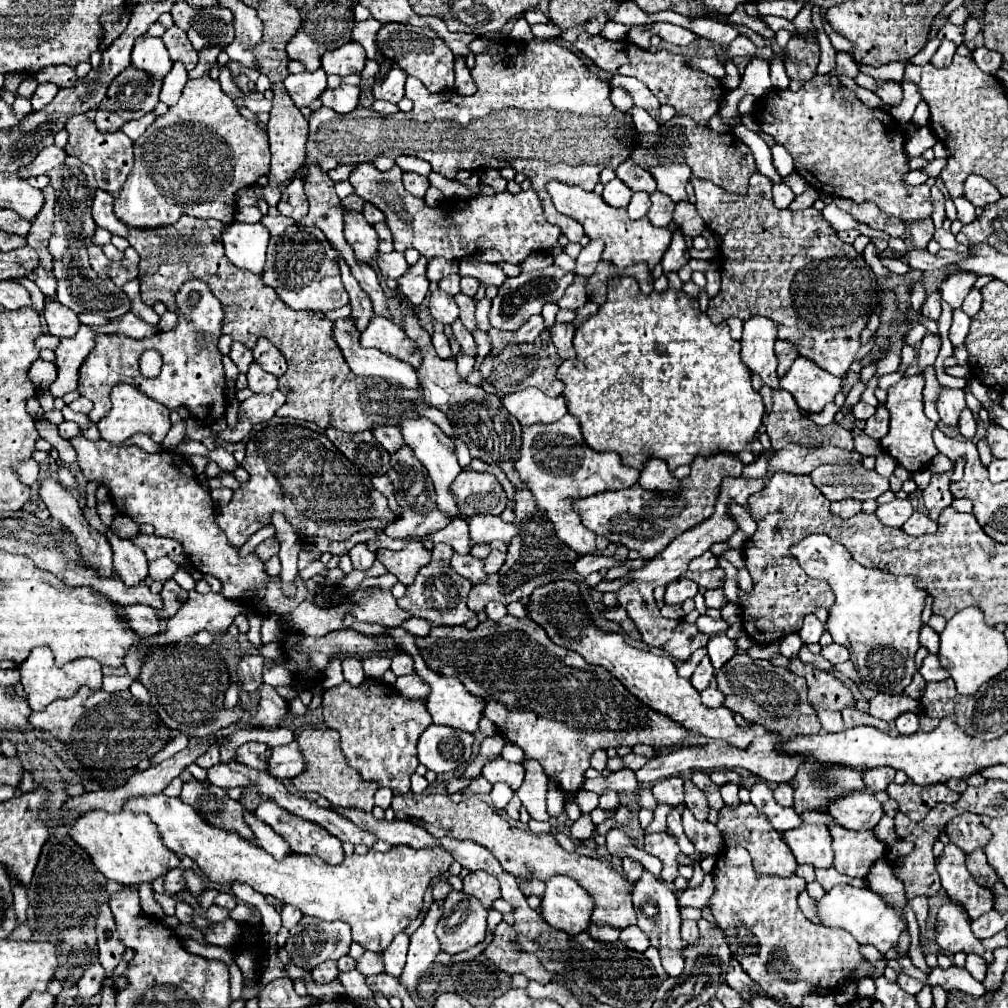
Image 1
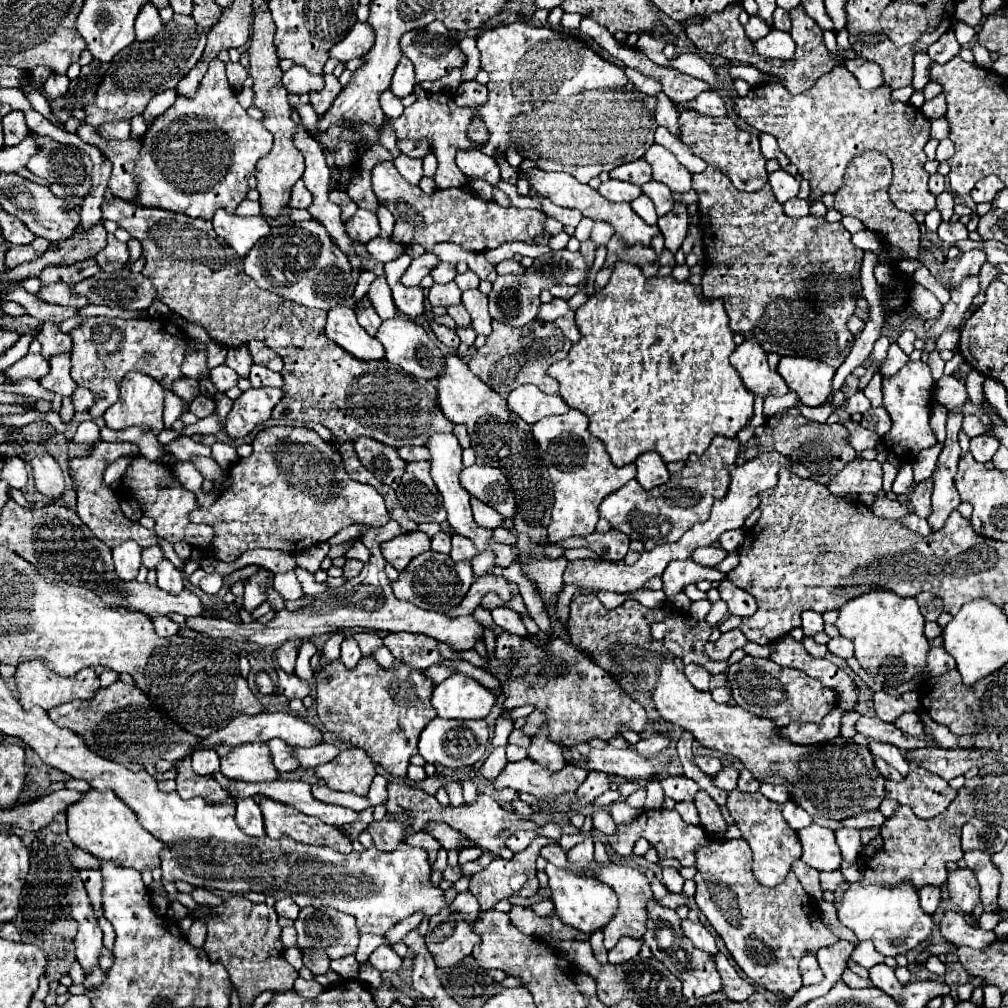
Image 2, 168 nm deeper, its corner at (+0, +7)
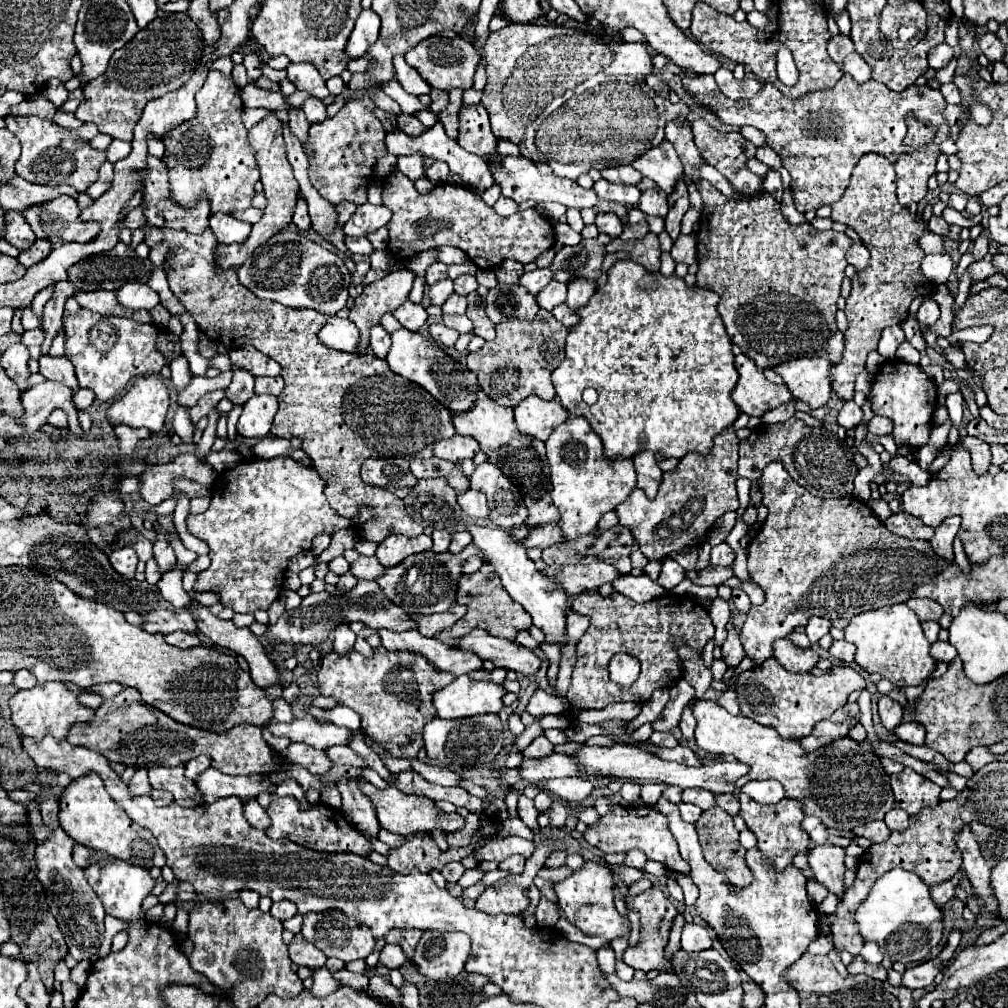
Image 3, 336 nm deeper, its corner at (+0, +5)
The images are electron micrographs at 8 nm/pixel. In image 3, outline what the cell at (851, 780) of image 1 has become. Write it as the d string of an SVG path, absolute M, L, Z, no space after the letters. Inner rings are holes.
M697 700L691 708L697 718L695 740L705 752L735 756L739 762L751 766L751 778L755 780L779 780L787 798L807 800L803 802L805 814L819 816L827 828L853 830L859 824L883 820L885 812L895 806L889 774L883 770L879 758L851 738L841 738L809 754L797 740L783 740L775 728L761 726L751 718L731 716L715 702Z

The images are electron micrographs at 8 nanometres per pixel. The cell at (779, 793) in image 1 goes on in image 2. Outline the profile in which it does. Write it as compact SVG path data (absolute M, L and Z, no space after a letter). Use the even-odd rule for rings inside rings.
M761 784L761 794L777 804L785 804L789 800L789 792L781 784Z

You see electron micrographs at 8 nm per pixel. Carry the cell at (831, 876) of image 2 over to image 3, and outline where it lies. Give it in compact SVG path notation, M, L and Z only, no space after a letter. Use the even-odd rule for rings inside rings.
M807 880L807 896L809 896L811 904L819 906L827 894L829 894L829 892L827 892L827 888L825 888L825 886L821 886L817 880Z

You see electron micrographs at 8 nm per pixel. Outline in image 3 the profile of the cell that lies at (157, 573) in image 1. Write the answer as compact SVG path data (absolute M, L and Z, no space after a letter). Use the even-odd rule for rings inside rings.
M137 536L135 544L131 544L131 546L135 548L135 552L137 552L141 562L147 562L149 558L153 558L153 542L147 540L145 536Z

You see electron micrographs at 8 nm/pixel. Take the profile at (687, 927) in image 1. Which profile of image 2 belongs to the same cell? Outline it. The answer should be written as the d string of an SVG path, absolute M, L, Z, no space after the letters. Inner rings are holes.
M685 918L685 920L681 920L681 930L697 948L701 948L701 950L705 950L709 954L717 954L713 934L701 922L691 922L691 920Z

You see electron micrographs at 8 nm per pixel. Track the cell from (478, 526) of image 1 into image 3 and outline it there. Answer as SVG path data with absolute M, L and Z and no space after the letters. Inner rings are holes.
M467 490L457 496L457 502L463 508L463 512L471 518L487 518L489 516L489 508L487 508L487 500L485 500L483 492Z

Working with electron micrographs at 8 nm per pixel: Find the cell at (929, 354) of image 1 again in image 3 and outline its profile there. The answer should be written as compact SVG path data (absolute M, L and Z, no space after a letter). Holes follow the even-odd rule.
M987 254L983 260L977 260L977 262L973 262L973 264L969 266L971 276L973 276L973 282L979 282L979 280L989 278L989 276L993 276L993 274L999 272L999 270L991 264L991 260L993 260L993 254Z

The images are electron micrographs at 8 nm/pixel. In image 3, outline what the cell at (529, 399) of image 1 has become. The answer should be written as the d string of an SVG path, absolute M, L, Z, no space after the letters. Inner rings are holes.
M529 396L515 408L515 422L519 432L543 442L567 418L569 418L569 412L563 408L559 400L545 402L545 400L539 400L537 396Z

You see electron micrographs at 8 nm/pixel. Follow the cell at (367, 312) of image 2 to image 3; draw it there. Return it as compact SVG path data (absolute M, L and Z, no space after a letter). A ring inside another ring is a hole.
M381 326L371 328L371 350L373 350L373 354L379 358L385 358L389 348L391 348L391 338L387 336L387 332Z

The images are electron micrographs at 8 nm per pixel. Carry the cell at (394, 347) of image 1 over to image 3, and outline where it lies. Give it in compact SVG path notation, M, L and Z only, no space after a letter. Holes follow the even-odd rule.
M401 328L391 334L391 340L393 340L393 346L387 354L387 364L389 364L391 372L395 372L395 374L419 384L427 392L431 392L431 396L435 400L439 400L439 404L443 404L453 414L467 412L473 408L473 404L477 400L479 384L477 384L477 376L467 366L453 360L435 340L423 338L419 332L409 332L409 330Z

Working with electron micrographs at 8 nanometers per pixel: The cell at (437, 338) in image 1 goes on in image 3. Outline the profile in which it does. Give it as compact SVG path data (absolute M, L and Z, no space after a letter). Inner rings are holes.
M431 324L431 326L429 326L429 332L431 332L431 338L433 338L437 344L445 346L445 348L451 348L451 346L455 344L455 340L459 338L459 334L457 334L455 330L447 328L445 324Z

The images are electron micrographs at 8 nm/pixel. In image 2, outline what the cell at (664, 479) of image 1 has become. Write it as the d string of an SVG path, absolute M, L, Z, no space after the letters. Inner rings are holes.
M645 452L635 460L635 464L637 464L637 480L645 490L669 482L669 470L659 454Z

